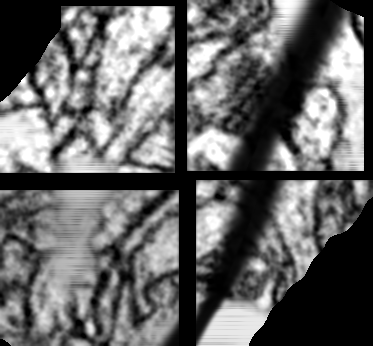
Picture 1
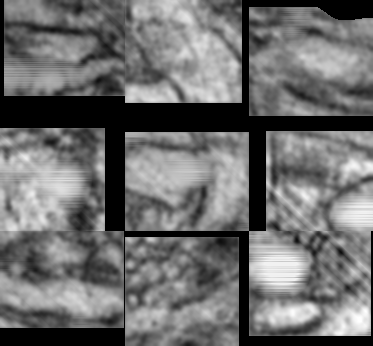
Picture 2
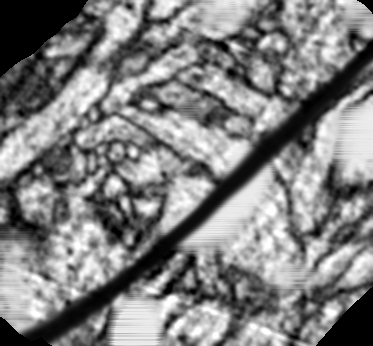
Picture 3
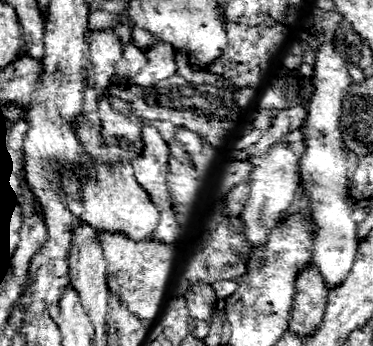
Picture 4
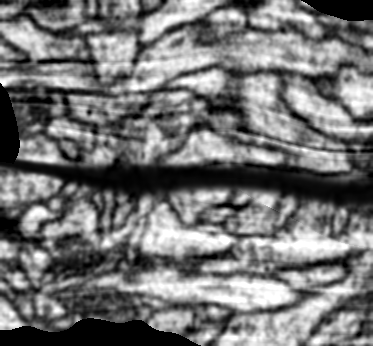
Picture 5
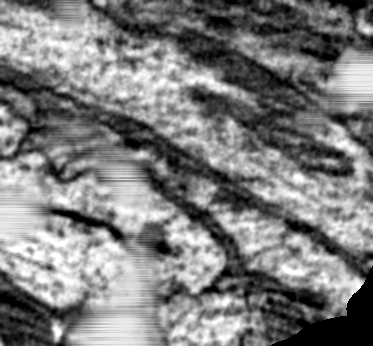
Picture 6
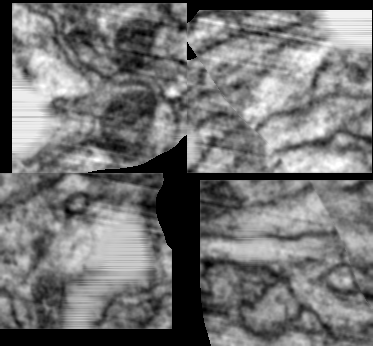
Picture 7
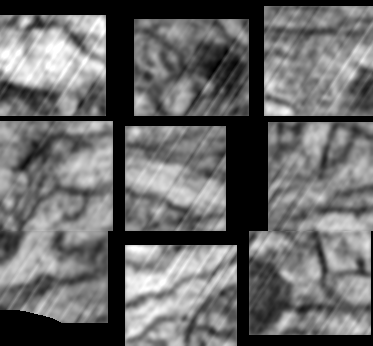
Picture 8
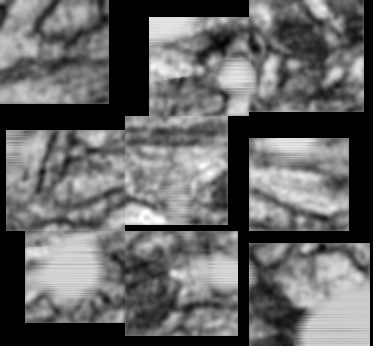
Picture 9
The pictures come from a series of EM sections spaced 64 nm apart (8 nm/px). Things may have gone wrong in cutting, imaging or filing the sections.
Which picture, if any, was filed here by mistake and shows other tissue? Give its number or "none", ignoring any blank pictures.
6

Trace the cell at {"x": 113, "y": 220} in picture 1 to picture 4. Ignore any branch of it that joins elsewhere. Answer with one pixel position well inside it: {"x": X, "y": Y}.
{"x": 151, "y": 171}

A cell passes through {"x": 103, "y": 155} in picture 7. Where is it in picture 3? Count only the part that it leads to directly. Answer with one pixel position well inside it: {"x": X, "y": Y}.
{"x": 72, "y": 44}

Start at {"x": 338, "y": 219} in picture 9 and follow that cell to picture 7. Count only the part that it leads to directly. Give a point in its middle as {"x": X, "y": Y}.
{"x": 10, "y": 237}

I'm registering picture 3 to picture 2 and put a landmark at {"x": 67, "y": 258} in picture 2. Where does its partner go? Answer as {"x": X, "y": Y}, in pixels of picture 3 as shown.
{"x": 42, "y": 188}

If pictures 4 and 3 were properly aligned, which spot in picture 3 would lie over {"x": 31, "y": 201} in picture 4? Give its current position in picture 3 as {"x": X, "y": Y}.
{"x": 320, "y": 270}

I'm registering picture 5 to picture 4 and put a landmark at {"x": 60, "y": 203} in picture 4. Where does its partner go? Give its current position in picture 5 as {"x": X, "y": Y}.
{"x": 224, "y": 45}

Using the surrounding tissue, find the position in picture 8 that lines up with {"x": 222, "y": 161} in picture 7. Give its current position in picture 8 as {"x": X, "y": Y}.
{"x": 328, "y": 75}

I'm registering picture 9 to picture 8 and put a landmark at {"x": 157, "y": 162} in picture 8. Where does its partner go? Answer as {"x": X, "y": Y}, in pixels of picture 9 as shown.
{"x": 299, "y": 172}

